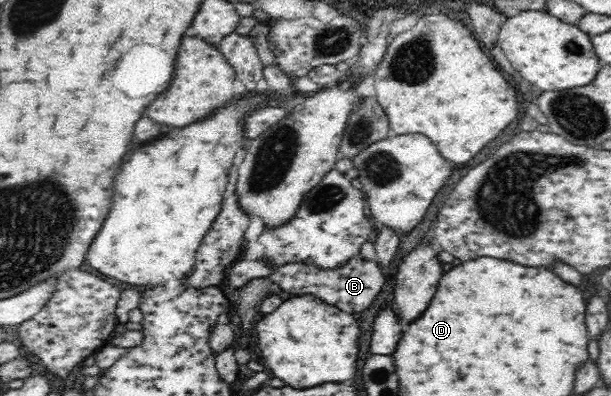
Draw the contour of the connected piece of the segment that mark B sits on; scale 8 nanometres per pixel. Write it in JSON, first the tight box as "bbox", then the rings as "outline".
{"bbox":[266,256,384,312],"outline":[[[360,256],[351,258],[345,265],[336,270],[318,269],[314,265],[304,263],[290,263],[274,269],[266,279],[278,283],[281,290],[292,296],[312,295],[322,301],[347,312],[361,312],[366,310],[384,286],[382,267],[375,261],[364,261]]]}

